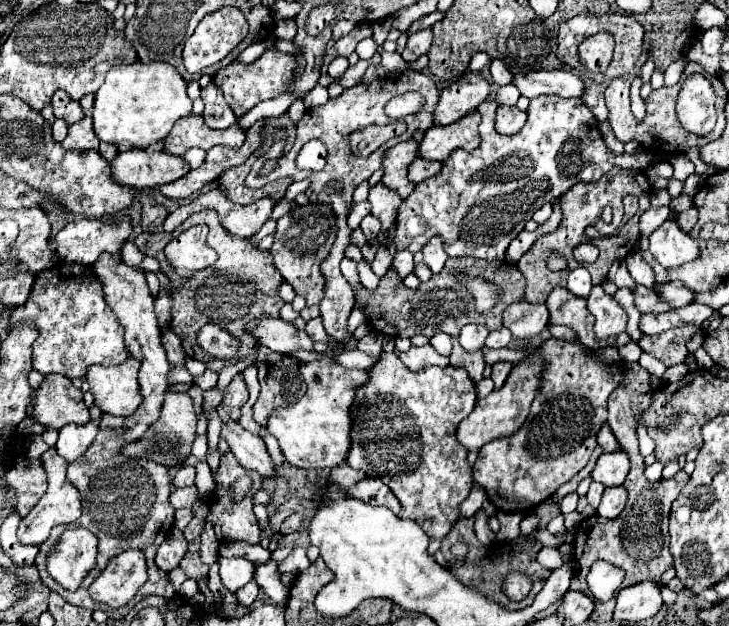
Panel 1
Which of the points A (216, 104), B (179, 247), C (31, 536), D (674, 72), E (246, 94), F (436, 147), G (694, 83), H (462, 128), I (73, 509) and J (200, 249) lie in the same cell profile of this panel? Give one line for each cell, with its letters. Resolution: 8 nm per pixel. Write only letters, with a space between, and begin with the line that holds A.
A
B J
C I
D
E
F H
G

